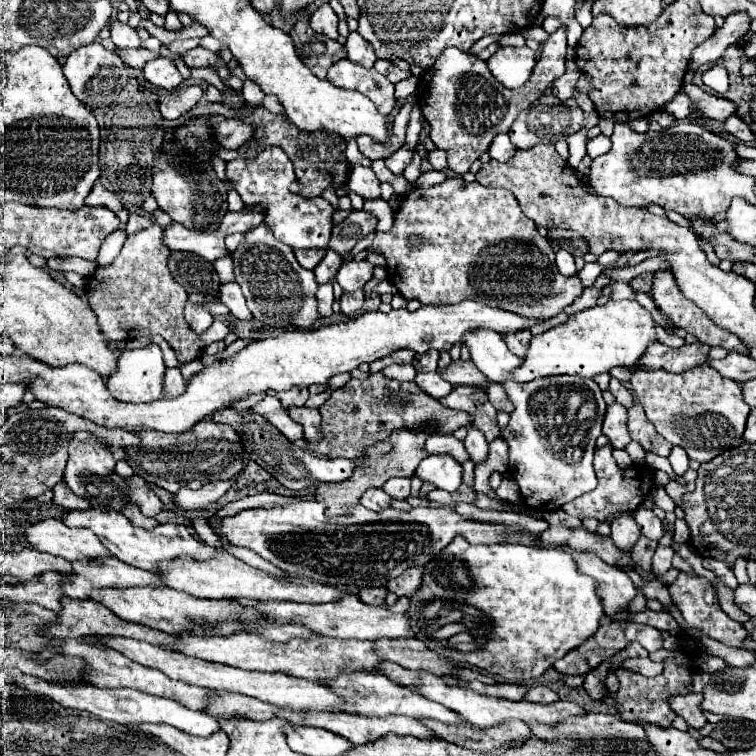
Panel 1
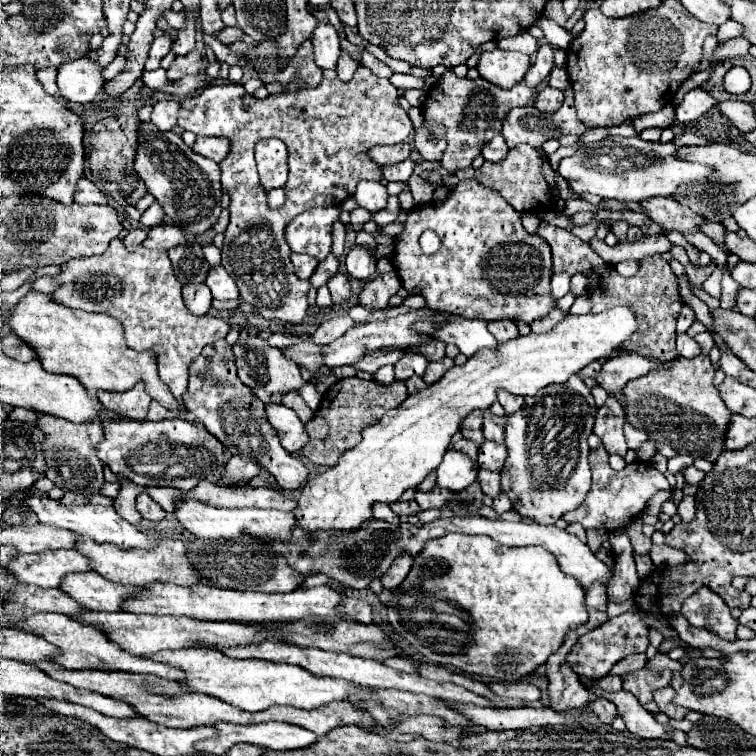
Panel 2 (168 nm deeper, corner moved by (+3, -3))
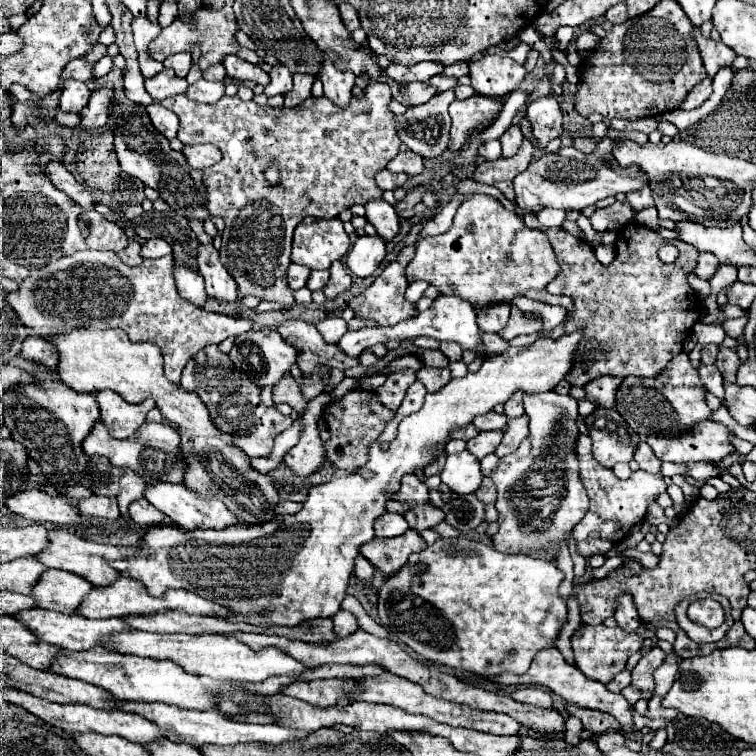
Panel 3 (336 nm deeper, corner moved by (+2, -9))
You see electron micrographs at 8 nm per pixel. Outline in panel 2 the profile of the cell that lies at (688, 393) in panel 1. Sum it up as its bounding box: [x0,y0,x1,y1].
[622,355,732,463]

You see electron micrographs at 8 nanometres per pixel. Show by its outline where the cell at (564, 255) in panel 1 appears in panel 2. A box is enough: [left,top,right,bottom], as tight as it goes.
[552,271,570,299]

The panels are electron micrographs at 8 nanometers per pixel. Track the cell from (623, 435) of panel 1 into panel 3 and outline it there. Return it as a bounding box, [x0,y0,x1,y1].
[585,407,639,469]

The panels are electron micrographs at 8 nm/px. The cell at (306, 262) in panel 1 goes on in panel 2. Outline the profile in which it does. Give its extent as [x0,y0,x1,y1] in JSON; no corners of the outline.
[292,253,318,279]

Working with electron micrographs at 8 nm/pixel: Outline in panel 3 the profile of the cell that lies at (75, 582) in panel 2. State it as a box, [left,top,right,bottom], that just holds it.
[31,569,93,613]

